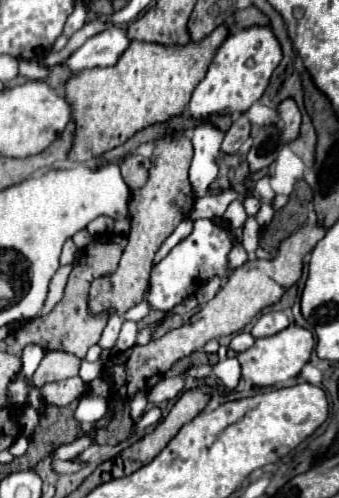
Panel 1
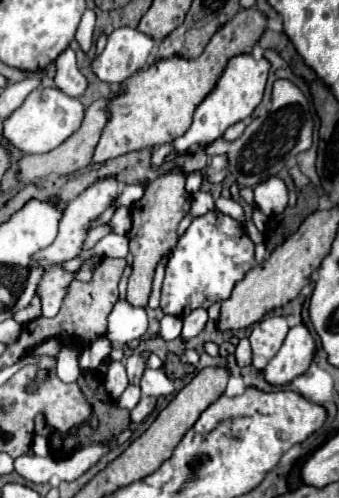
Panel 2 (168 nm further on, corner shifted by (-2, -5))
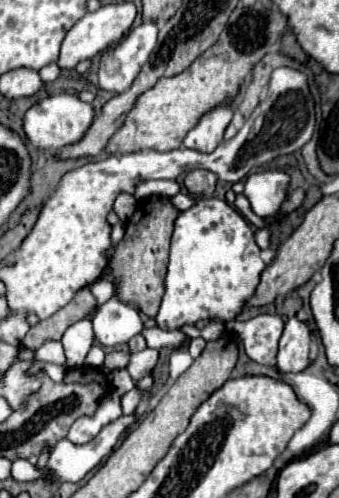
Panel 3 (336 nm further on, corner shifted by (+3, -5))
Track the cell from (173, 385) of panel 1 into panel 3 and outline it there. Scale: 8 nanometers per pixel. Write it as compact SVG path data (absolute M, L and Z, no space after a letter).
M135 413L121 415L117 421L105 425L101 433L85 445L75 445L69 439L61 439L47 461L47 471L59 481L81 481L91 469L95 469L105 457L109 457L119 437L135 423Z

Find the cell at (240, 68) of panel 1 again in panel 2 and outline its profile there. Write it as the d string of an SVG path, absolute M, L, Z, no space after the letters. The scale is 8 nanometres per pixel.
M240 55L240 57L234 57L226 71L222 73L222 77L218 79L218 85L216 89L198 105L196 113L194 113L194 123L190 125L190 129L180 137L176 139L172 145L156 145L152 149L152 163L150 167L152 169L158 169L162 163L164 163L164 157L172 151L180 151L184 153L186 149L190 149L192 145L204 145L204 143L210 143L218 137L224 135L224 131L238 123L238 121L244 121L252 115L252 111L256 109L256 105L262 101L262 93L264 93L264 85L266 85L266 79L268 79L268 69L270 69L270 63L266 59L252 59L252 55Z

